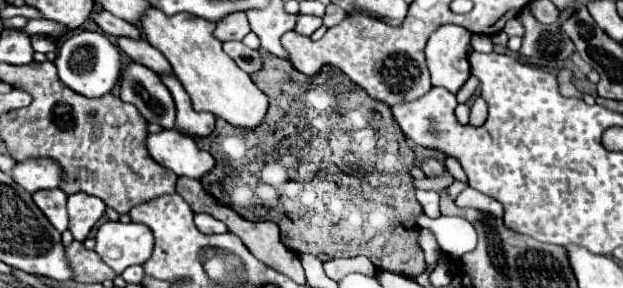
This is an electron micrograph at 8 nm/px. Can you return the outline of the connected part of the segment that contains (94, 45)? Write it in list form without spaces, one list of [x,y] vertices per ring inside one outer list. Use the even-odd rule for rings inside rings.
[[[79,30],[77,34],[71,34],[69,38],[63,40],[55,58],[55,66],[59,80],[73,92],[87,98],[99,98],[109,94],[115,82],[119,80],[123,68],[119,58],[119,48],[105,34],[87,32],[87,30]]]

